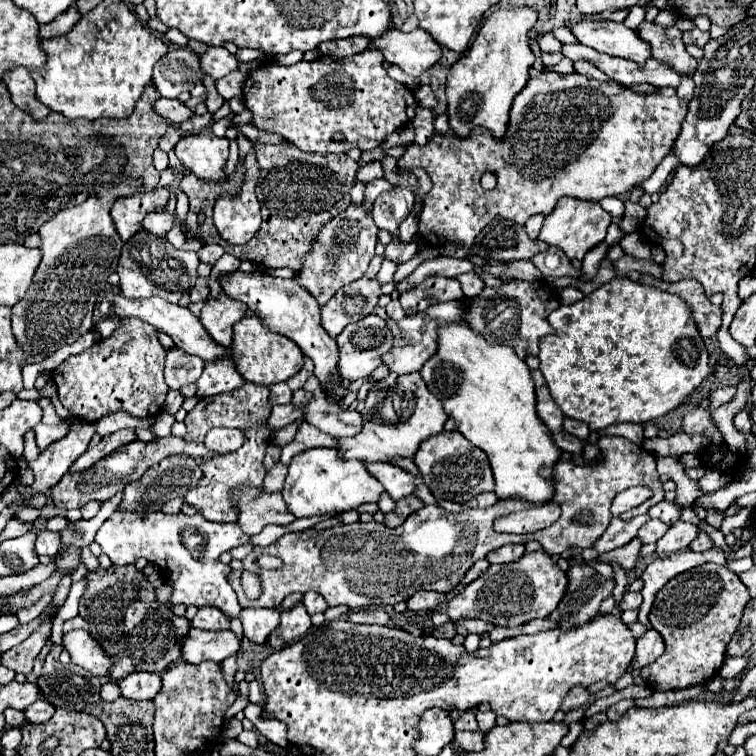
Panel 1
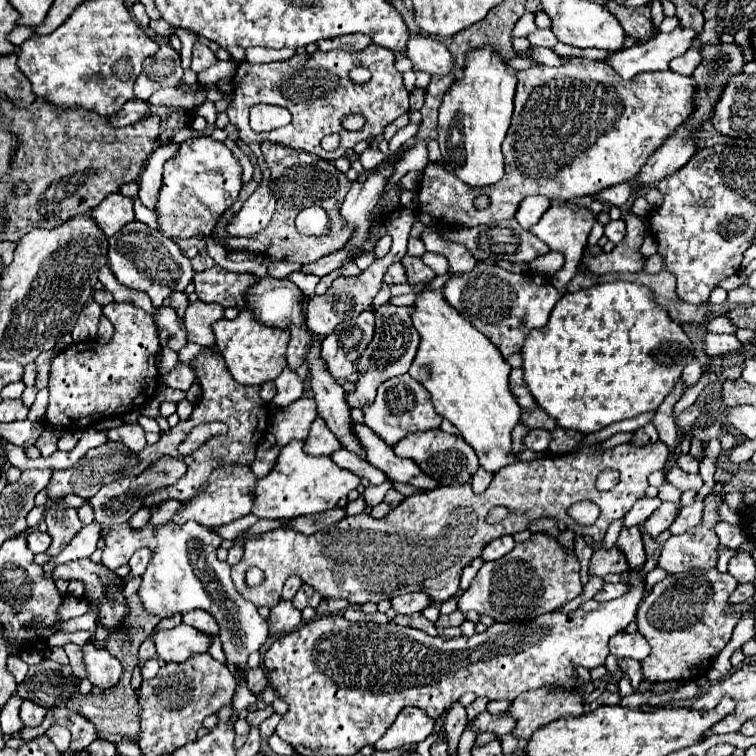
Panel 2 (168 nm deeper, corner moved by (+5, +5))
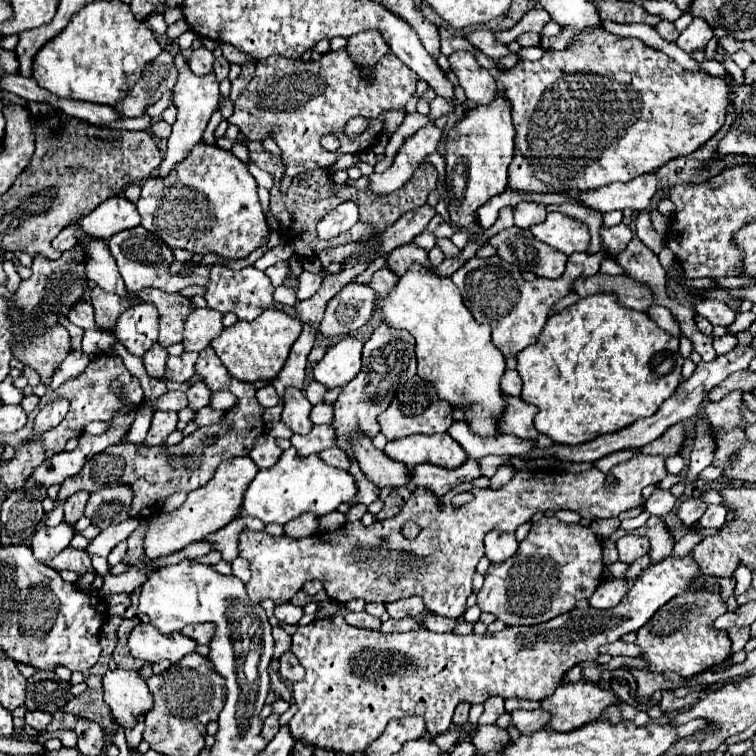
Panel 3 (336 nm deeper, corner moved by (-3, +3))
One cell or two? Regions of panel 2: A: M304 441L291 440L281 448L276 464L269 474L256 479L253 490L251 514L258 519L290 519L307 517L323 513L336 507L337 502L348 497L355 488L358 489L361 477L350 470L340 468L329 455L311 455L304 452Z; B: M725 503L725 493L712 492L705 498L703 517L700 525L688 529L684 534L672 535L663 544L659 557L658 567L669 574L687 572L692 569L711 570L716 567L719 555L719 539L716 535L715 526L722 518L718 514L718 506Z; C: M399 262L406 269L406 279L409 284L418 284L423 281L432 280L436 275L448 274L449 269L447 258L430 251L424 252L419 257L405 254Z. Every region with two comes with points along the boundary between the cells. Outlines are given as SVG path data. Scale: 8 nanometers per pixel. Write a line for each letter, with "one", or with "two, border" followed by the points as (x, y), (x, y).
A: one
B: one
C: two, border (419, 256), (419, 259), (436, 274)

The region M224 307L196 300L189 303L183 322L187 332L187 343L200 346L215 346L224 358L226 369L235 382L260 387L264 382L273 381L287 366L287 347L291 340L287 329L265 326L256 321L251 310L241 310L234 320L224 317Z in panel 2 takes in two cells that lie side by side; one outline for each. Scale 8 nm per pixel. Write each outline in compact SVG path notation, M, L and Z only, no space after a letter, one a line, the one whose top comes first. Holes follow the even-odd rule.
M196 300L189 303L184 313L183 322L187 332L187 343L200 346L215 346L212 323L224 317L224 307L216 304Z
M241 310L234 320L221 318L212 323L215 348L224 358L226 369L235 382L260 387L264 382L273 381L287 366L287 347L291 340L287 329L265 326L256 321L251 310Z

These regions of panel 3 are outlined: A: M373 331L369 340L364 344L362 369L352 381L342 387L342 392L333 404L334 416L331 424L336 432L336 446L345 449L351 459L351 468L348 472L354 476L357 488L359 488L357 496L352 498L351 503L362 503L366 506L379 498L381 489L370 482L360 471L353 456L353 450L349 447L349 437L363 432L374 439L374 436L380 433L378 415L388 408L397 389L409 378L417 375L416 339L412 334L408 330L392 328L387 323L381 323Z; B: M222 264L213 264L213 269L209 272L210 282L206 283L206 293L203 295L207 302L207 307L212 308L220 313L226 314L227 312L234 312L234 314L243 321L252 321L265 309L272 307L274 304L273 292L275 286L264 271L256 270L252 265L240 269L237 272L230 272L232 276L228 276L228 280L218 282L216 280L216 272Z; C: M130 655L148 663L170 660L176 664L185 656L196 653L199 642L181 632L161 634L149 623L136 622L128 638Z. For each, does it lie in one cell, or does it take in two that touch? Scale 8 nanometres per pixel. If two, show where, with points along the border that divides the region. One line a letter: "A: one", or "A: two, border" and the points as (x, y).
A: one
B: one
C: one

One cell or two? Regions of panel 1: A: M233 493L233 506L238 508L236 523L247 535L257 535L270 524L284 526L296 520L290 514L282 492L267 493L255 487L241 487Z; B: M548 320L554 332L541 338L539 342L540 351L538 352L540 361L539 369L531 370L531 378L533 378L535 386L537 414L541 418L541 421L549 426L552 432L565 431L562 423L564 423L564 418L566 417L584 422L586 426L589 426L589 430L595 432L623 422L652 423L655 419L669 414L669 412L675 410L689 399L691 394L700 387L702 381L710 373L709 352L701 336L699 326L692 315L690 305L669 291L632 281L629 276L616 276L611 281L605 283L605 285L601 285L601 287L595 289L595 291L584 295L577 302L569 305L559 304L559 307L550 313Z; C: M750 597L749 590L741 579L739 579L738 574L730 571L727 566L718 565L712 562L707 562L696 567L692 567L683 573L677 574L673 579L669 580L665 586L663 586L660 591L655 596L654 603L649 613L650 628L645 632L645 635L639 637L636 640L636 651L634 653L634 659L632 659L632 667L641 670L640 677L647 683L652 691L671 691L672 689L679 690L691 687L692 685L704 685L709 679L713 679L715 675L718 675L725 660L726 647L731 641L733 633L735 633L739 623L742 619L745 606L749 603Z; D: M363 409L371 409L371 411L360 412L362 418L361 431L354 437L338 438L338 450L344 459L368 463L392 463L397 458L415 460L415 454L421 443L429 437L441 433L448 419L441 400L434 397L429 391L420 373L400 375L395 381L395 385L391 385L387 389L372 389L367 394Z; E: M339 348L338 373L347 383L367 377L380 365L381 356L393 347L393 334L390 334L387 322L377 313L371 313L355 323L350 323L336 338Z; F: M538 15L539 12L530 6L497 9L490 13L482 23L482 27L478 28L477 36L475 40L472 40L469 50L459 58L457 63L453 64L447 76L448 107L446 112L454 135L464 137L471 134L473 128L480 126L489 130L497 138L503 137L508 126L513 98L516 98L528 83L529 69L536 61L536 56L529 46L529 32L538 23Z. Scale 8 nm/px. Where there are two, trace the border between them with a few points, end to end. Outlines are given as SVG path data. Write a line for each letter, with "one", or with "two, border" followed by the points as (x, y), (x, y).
A: one
B: two, border (539, 368), (548, 393), (557, 407), (566, 416)
C: two, border (650, 628), (652, 627), (664, 640), (664, 650), (655, 660), (639, 669)
D: one
E: one
F: one

